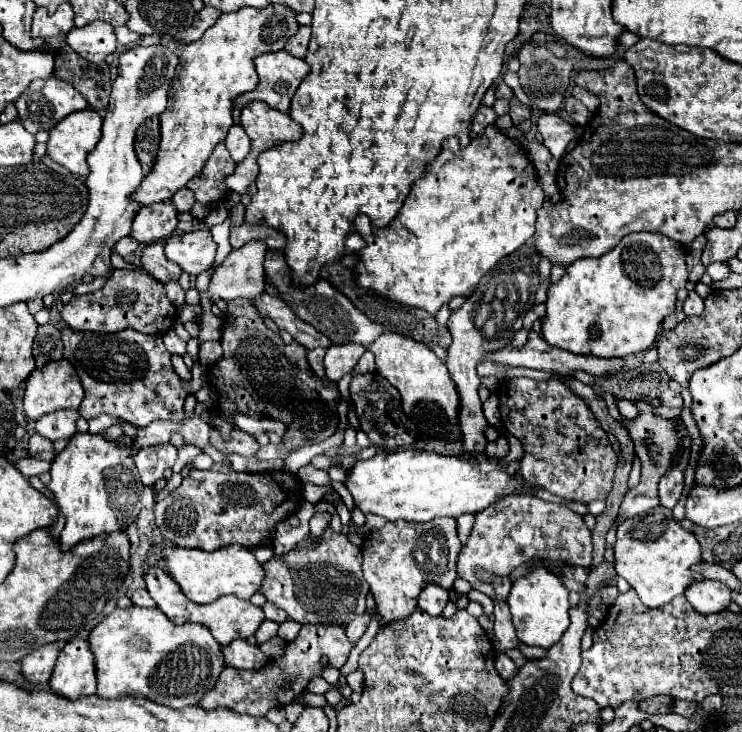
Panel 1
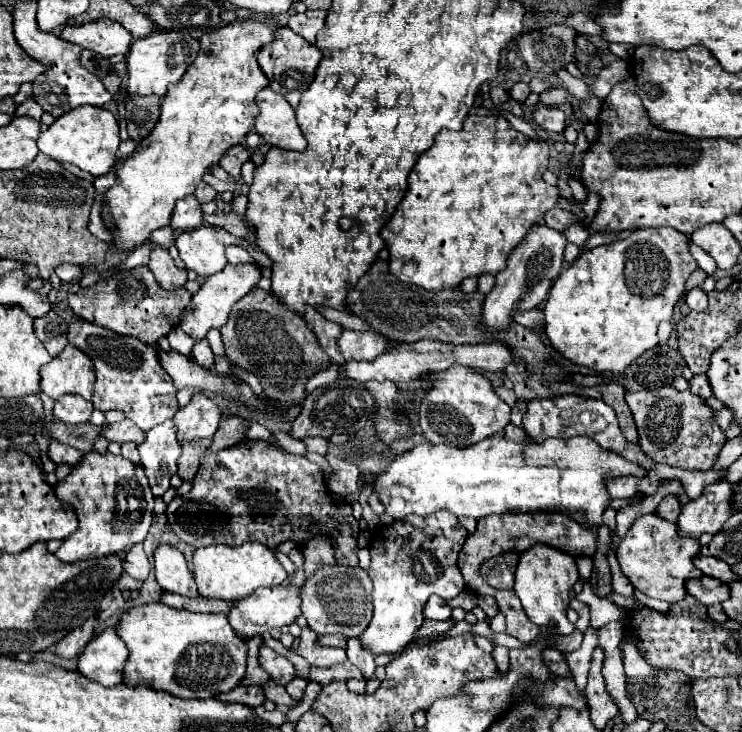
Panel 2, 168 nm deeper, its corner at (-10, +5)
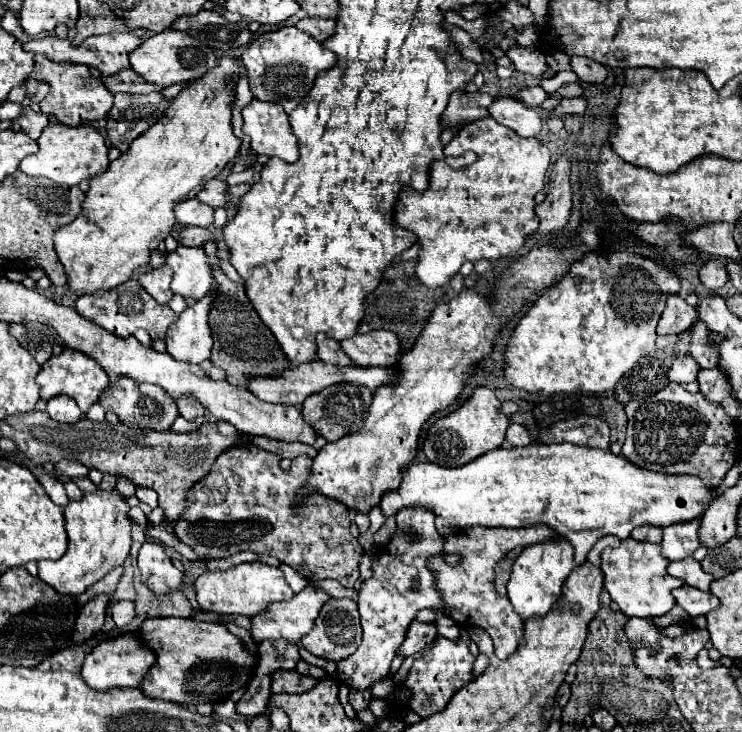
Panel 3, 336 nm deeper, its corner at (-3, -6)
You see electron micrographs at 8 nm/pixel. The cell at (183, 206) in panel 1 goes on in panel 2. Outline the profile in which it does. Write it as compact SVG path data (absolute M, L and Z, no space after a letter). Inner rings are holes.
M200 182L194 194L196 194L196 198L198 198L202 204L204 204L204 202L210 202L210 200L214 200L214 198L218 196L218 192L216 192L210 184L206 184L206 182Z

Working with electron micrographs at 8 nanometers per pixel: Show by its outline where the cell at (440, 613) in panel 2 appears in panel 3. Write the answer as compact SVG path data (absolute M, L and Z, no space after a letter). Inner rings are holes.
M413 621L411 627L409 627L409 635L405 637L405 643L401 645L401 651L397 651L397 655L401 655L401 657L415 655L427 643L431 643L435 637L437 637L435 623L419 623L419 621Z

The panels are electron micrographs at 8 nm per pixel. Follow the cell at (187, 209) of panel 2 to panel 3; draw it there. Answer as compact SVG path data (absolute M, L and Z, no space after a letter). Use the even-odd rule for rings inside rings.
M189 199L177 205L177 221L183 227L209 227L213 223L213 209L205 207L199 199Z

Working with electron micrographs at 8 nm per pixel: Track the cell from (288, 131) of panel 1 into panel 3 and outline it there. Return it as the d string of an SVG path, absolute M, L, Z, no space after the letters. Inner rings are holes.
M253 99L245 109L243 109L243 133L251 139L251 149L257 155L267 155L267 157L279 157L287 163L295 163L299 159L299 147L295 135L291 135L291 125L287 119L287 113L283 111L281 105L277 103L265 103L259 99Z

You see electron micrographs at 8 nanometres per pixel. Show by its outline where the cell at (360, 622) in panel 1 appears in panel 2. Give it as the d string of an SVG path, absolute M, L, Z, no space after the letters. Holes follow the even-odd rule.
M350 638L348 644L346 644L346 656L348 656L348 660L350 660L356 668L362 670L362 676L364 676L366 680L372 680L372 678L374 678L374 670L376 670L374 658L372 658L370 652L366 654L366 652L360 650L360 648L362 648L362 646L360 646L360 640L358 640L358 638Z

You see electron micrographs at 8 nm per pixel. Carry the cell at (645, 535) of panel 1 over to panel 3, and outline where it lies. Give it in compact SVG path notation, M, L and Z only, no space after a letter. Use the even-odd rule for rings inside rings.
M633 537L623 539L617 549L607 547L601 555L601 571L605 575L605 589L609 591L611 599L617 601L619 609L627 617L651 619L657 615L665 615L669 609L675 607L675 597L671 595L671 591L685 583L677 577L671 577L667 573L667 565L669 561L661 555L659 545L635 541Z

